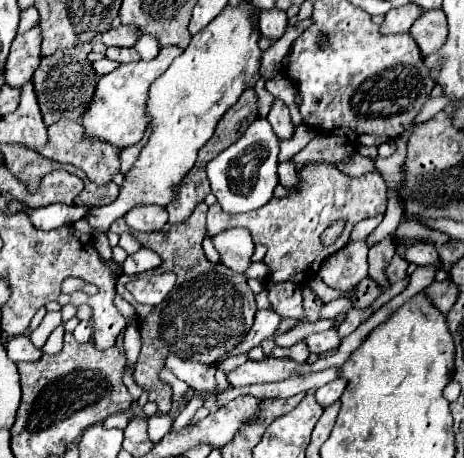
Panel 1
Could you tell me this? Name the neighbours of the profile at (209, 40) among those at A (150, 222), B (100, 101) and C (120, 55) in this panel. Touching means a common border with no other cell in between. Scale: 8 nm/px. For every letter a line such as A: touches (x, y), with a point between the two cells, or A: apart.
A: touches (145, 205)
B: touches (151, 84)
C: apart

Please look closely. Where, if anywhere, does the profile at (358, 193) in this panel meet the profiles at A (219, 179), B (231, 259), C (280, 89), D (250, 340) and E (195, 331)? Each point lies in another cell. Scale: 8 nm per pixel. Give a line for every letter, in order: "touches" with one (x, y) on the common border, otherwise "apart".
A: touches (242, 212)
B: touches (236, 227)
C: apart
D: touches (264, 309)
E: touches (205, 221)

